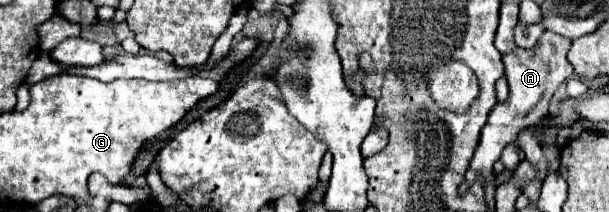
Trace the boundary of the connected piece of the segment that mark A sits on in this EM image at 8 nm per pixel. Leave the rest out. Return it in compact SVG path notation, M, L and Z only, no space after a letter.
M547 30L541 35L540 44L534 52L516 48L514 52L504 56L504 68L506 68L506 78L508 78L508 86L510 86L510 96L504 104L496 104L494 112L490 112L490 118L482 130L476 154L466 172L466 180L458 188L460 194L466 194L470 190L470 186L478 180L482 180L486 184L492 178L492 164L500 158L502 148L506 144L514 142L522 128L526 128L530 124L538 124L540 118L548 114L548 104L550 104L552 94L574 72L572 64L566 60L570 42L572 40L566 40L564 36L558 36L556 32Z

